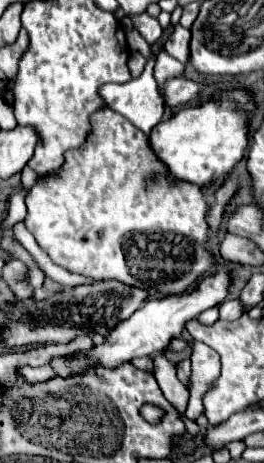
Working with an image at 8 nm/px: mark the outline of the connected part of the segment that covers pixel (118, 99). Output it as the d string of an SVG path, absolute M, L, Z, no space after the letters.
M133 27L129 33L127 33L127 41L129 41L129 47L135 47L139 53L143 53L145 57L147 57L147 65L145 65L145 71L137 77L137 79L133 79L133 81L129 81L129 83L107 83L107 85L103 85L99 91L103 93L103 99L105 99L105 103L113 109L113 111L117 111L117 113L121 113L123 117L127 117L137 129L141 129L143 133L151 133L151 129L163 119L163 111L165 111L165 107L163 107L163 101L161 101L161 95L157 93L157 87L155 87L155 79L153 79L153 65L155 65L155 61L151 59L151 51L149 51L149 43L141 37L141 33Z

